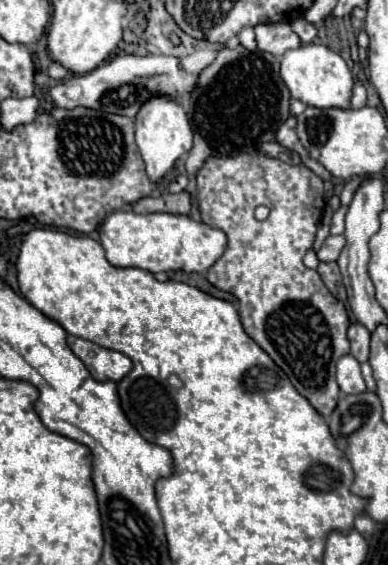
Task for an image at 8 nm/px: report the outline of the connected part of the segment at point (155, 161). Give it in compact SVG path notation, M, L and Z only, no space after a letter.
M152 98L152 102L146 102L136 116L136 144L146 164L148 178L152 182L160 182L192 148L192 128L182 106L172 102L172 98Z

